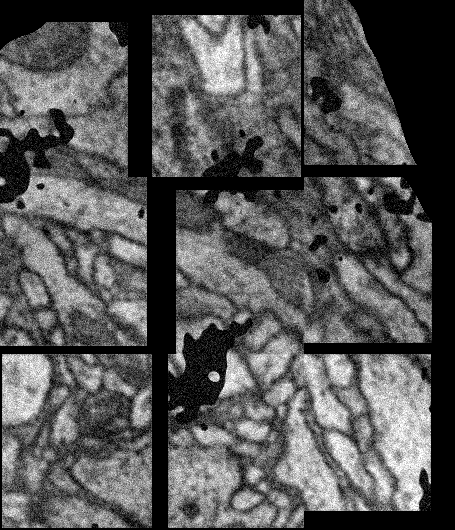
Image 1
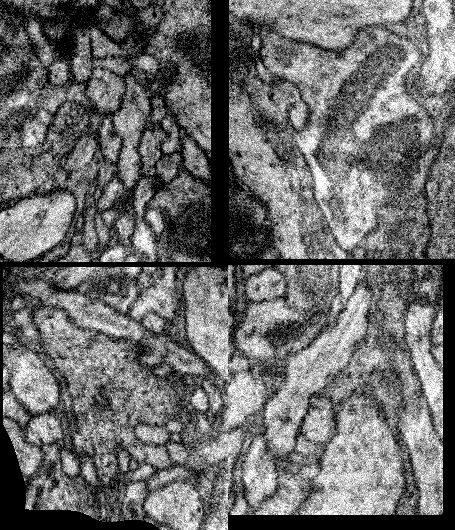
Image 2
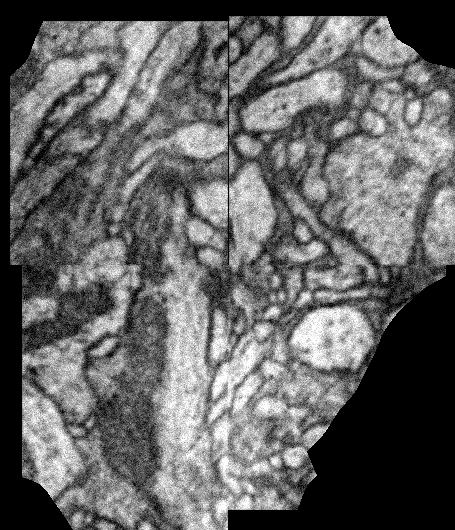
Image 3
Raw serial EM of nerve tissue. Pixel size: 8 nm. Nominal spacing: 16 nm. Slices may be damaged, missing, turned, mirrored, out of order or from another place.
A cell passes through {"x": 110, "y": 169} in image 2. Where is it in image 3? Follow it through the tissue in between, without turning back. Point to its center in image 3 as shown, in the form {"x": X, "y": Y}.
{"x": 262, "y": 329}

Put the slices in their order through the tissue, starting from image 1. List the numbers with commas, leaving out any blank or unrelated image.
1, 3, 2

